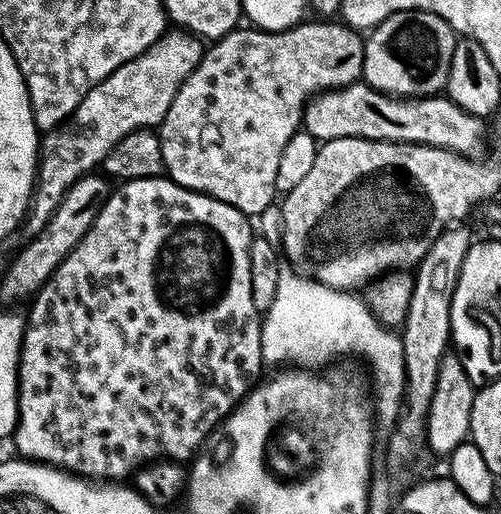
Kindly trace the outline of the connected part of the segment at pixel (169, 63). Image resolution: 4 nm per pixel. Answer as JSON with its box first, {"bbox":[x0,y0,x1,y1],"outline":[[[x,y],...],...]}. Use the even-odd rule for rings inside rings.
{"bbox":[21,30,204,238],"outline":[[[182,30],[164,32],[157,42],[153,42],[153,46],[146,48],[137,58],[117,66],[117,70],[113,70],[113,74],[109,74],[109,78],[105,78],[97,86],[93,86],[93,90],[89,90],[89,94],[85,94],[85,98],[81,98],[77,110],[73,110],[71,116],[61,121],[56,128],[50,129],[40,139],[39,166],[35,170],[37,183],[34,192],[31,193],[31,207],[28,208],[21,225],[24,237],[30,238],[41,234],[41,230],[45,230],[49,218],[53,218],[57,206],[61,206],[69,189],[83,176],[92,175],[102,165],[103,159],[113,150],[113,146],[117,146],[117,142],[121,142],[121,138],[125,138],[125,134],[138,128],[154,129],[162,122],[165,114],[169,114],[169,106],[173,106],[173,98],[177,98],[177,90],[181,90],[185,78],[189,78],[189,74],[193,74],[197,62],[201,62],[204,51],[204,41],[192,32]]]}

